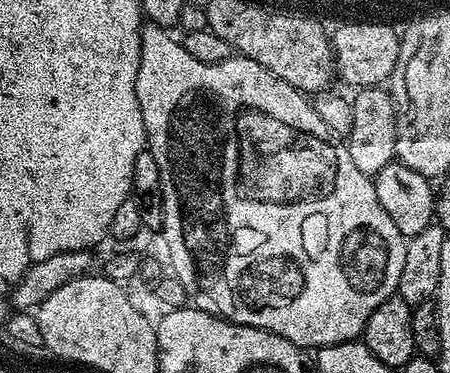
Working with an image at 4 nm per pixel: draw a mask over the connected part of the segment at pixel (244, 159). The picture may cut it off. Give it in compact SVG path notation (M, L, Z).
M148 23L141 28L140 62L138 63L136 94L138 95L138 107L142 111L146 148L154 155L154 160L158 162L158 171L162 175L162 199L164 200L164 228L162 232L166 235L166 243L170 243L172 273L178 280L182 281L187 300L195 308L212 313L215 317L222 317L225 321L232 321L236 325L249 325L255 329L265 329L282 339L286 339L290 343L299 345L305 351L319 351L328 345L337 345L343 341L357 340L363 334L370 315L374 315L376 308L385 299L393 296L399 290L400 280L402 279L402 263L406 263L406 247L408 246L407 240L400 234L398 227L394 227L394 223L390 220L390 215L386 215L386 211L382 211L382 203L378 203L378 191L376 190L375 180L369 174L358 171L354 159L350 159L350 151L347 144L341 143L337 138L332 136L332 132L328 130L326 123L322 123L322 119L318 119L318 111L315 104L305 94L301 93L300 90L295 89L290 83L280 81L270 71L266 71L266 67L254 63L254 59L250 59L249 57L233 55L227 57L222 63L198 63L198 59L194 59L194 55L190 55L190 51L186 51L184 44L177 40L177 38L175 41L171 37L172 35L169 30L162 28L160 25Z

